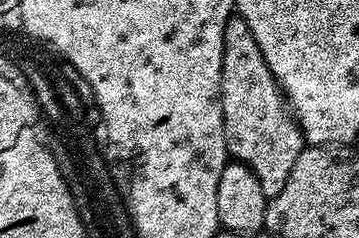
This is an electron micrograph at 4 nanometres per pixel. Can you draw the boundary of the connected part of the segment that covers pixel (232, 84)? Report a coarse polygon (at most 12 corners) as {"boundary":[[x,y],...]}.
{"boundary":[[247,20],[223,28],[228,157],[279,196],[307,143]]}

